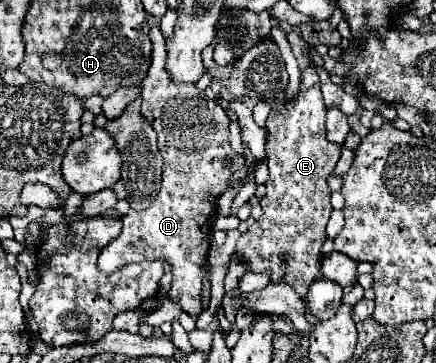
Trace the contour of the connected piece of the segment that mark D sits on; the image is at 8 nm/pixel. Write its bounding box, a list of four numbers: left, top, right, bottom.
[98,16,246,318]

